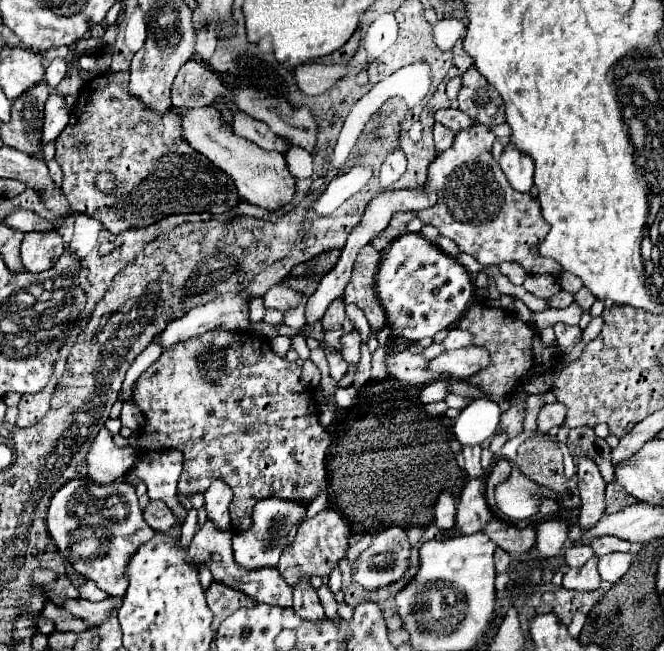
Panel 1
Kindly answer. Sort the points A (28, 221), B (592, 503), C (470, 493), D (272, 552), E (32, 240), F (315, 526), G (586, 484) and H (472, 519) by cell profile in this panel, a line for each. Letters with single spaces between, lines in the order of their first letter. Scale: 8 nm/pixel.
A
B G
C H
D
E
F

